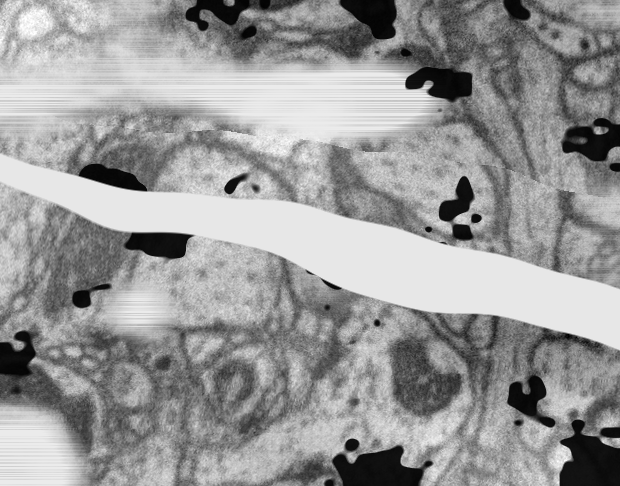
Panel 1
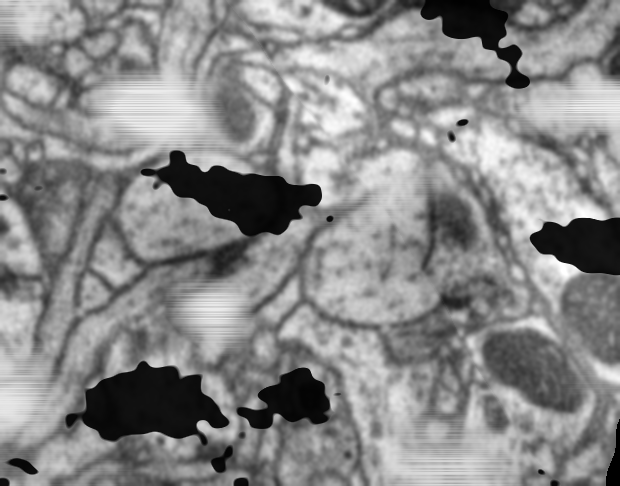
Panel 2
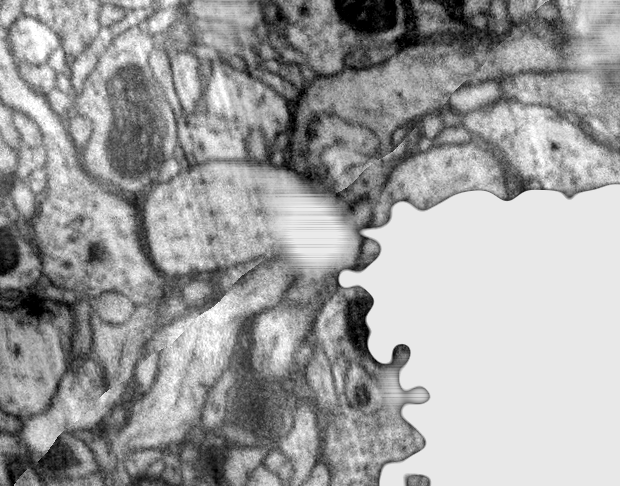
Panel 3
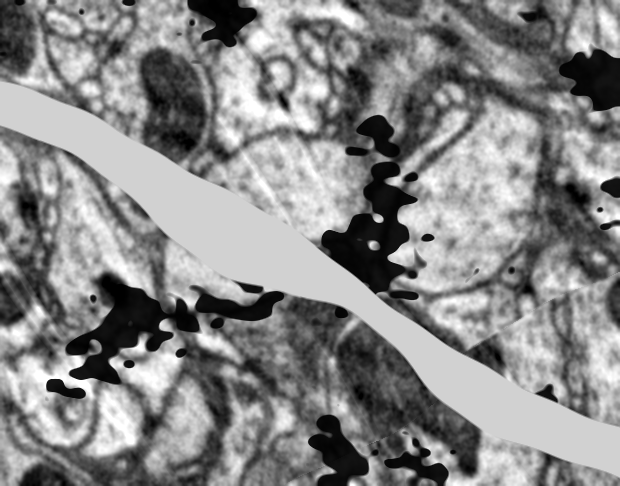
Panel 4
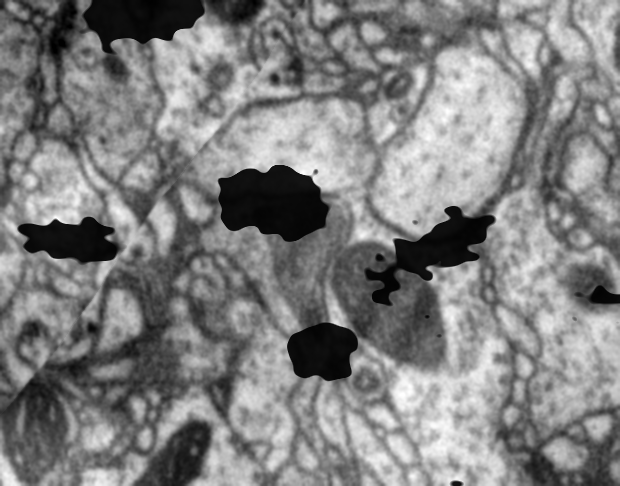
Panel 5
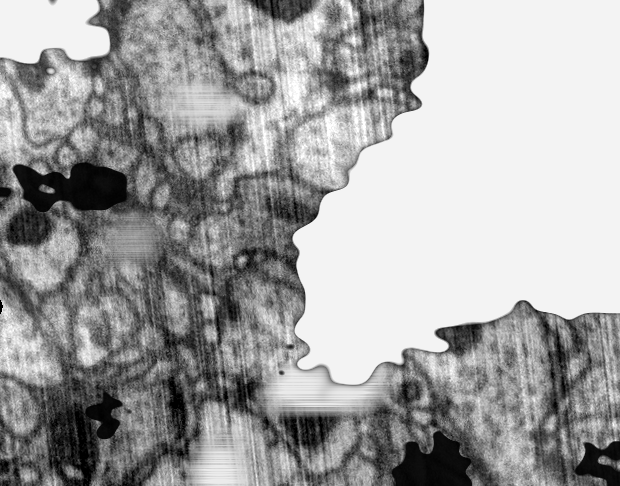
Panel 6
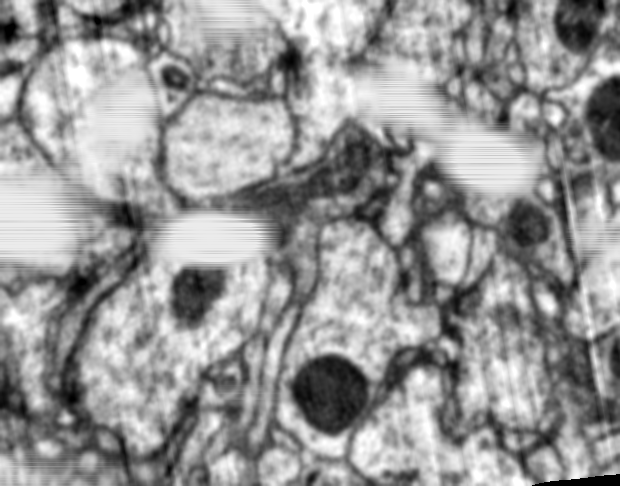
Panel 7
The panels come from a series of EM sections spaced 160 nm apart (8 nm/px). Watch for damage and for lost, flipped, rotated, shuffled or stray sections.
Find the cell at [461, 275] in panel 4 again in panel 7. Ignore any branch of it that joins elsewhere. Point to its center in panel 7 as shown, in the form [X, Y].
[89, 105]

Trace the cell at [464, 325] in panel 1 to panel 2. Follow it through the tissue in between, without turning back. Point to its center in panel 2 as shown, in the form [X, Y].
[110, 258]

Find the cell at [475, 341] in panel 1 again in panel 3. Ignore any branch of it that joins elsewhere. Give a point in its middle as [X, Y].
[114, 309]

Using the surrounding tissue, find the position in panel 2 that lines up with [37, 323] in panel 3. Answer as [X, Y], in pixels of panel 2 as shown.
[23, 299]

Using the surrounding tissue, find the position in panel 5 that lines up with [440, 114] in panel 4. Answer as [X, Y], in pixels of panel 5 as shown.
[405, 81]

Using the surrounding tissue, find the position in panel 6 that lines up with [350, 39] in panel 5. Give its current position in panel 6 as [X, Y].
[384, 40]

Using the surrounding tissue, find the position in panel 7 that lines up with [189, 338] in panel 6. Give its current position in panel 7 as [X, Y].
[443, 303]

